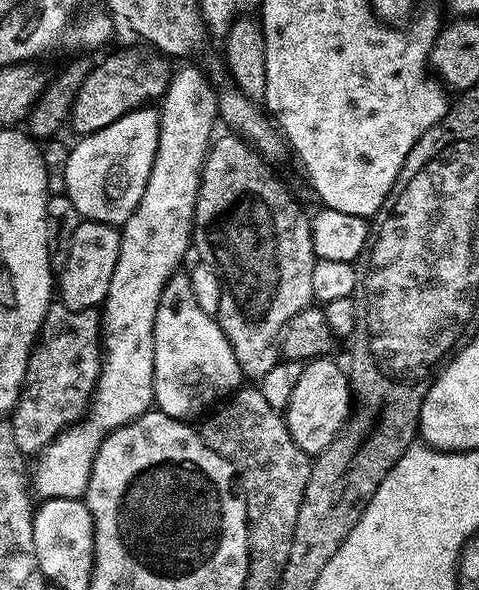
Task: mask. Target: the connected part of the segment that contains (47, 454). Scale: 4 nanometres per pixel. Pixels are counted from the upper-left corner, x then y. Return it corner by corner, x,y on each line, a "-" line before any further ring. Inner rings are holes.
178,68
171,73
171,81
163,91
157,108
159,115
159,141
152,170
146,183
145,192
133,210
132,216
121,225
119,237
121,250
117,254
117,266
113,270
113,282
109,282
109,294
101,305
101,343
103,365
99,371
99,381
91,395
91,407
78,424
72,424
61,435
53,438
33,464
33,492
43,500
53,498
80,499
86,493
89,474
97,458
101,442
110,432
141,418
152,411
155,403
155,319
161,294
167,279
180,271
187,248
193,244
195,227
195,203
199,197
199,178
207,150
211,147
219,115
219,97
216,89
211,89
207,76
199,68

